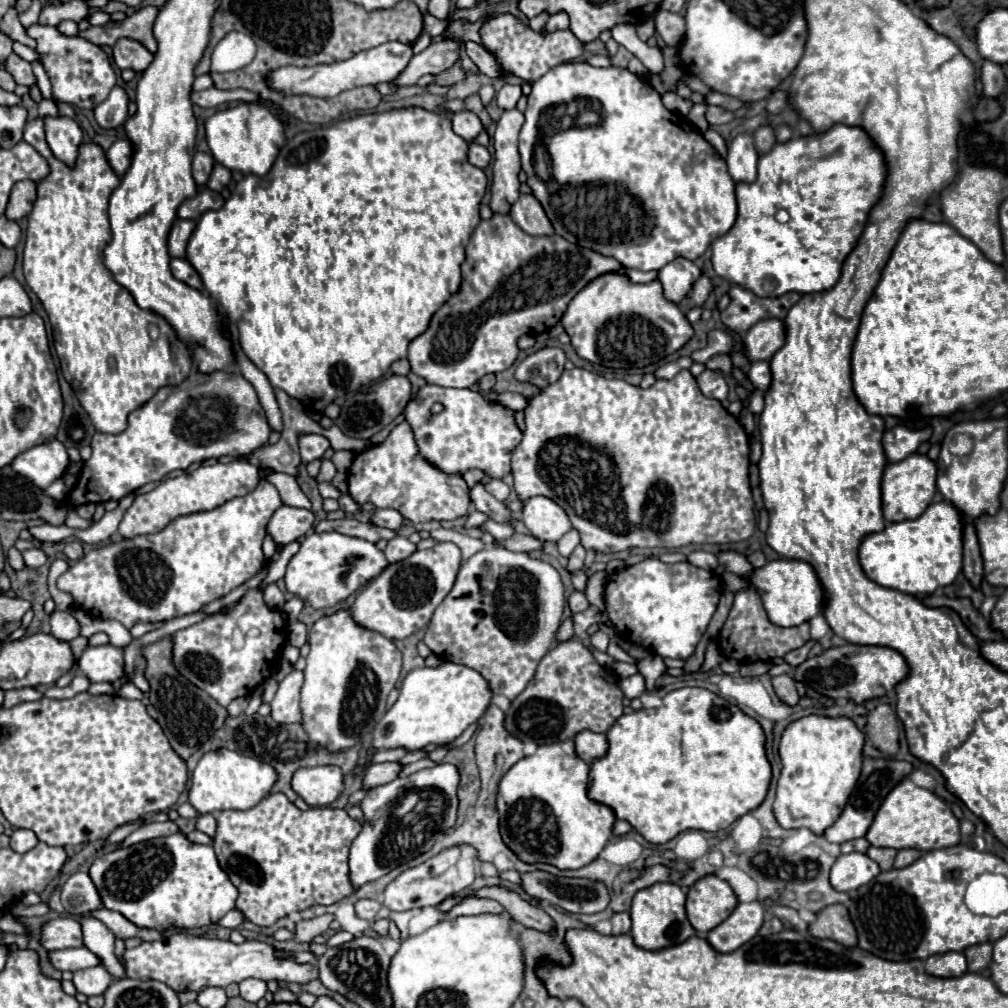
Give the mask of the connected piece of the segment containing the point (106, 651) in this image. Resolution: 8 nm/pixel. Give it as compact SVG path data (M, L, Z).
M104 644L88 646L78 660L80 672L90 682L114 682L126 676L124 670L124 648Z

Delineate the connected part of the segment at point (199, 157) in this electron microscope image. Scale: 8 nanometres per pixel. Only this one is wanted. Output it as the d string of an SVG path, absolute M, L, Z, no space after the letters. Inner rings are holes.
M196 152L194 154L192 176L194 176L194 182L198 186L206 186L208 178L210 178L210 172L212 172L212 166L214 166L214 158L212 156L208 156L206 152Z

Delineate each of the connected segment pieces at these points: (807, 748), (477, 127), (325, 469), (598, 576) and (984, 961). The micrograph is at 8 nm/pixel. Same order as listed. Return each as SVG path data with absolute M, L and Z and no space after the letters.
M810 714L786 726L778 754L782 772L778 778L774 814L782 828L808 828L822 834L836 822L848 796L852 794L862 770L864 734L846 716L828 718Z
M462 110L462 112L454 112L452 114L452 130L462 136L466 142L472 142L480 132L482 132L482 122L480 118L470 112L470 110Z
M322 460L322 470L320 470L320 474L318 474L318 482L322 482L322 480L326 480L326 482L330 482L332 478L336 476L336 466L334 466L334 462L332 460Z
M596 572L588 578L586 582L586 588L584 588L584 594L588 598L588 602L592 606L598 606L600 610L604 608L604 602L602 602L602 592L604 592L604 584L606 584L606 572Z
M986 942L986 944L976 944L976 946L970 946L964 950L964 956L968 960L968 970L970 972L980 972L984 970L990 960L992 960L992 944Z

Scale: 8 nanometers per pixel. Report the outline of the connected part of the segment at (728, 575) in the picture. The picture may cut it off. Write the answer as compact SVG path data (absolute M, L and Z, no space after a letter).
M774 560L774 562L768 562L760 570L754 570L754 574L748 580L740 578L732 572L724 572L720 578L722 578L724 588L730 592L738 592L738 590L746 588L748 584L752 584L764 602L768 620L776 626L784 626L784 628L800 626L800 624L812 620L814 616L822 614L822 608L824 608L824 588L822 588L814 568L808 562Z

